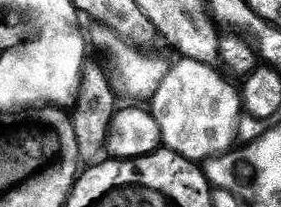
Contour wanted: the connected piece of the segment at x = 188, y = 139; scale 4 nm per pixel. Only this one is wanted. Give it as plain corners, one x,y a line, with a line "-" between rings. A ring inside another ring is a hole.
179,57
177,61
175,66
173,63
167,69
160,88
153,96
152,113
159,125
161,145
192,163
202,164
208,158
217,158
219,154
226,153
235,145
238,120
244,114
242,95
239,87
233,86
228,79
221,78
214,66
184,57

